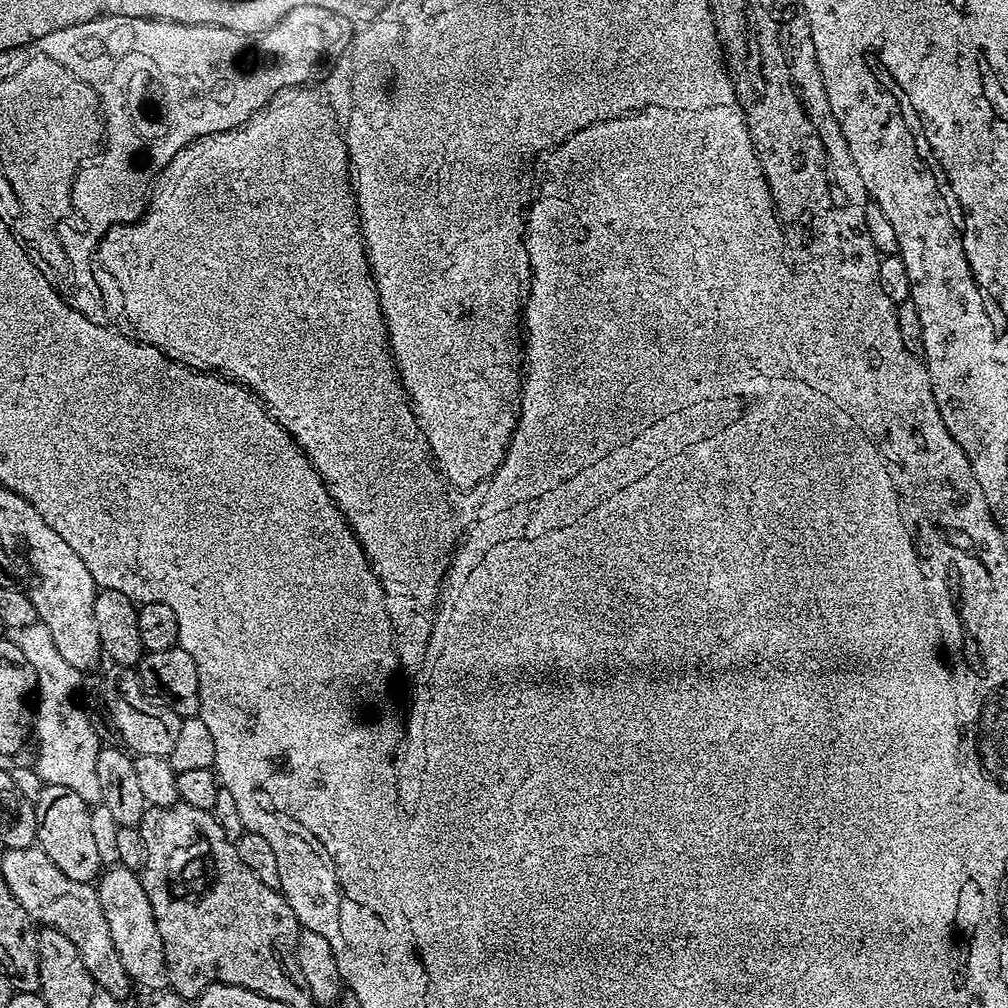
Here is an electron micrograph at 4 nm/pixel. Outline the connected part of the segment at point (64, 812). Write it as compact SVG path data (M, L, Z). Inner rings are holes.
M59 782L49 783L38 801L39 847L52 859L54 866L62 870L62 874L83 884L92 884L101 875L104 864L98 854L97 839L94 838L94 827L91 825L92 811L82 794L74 794L74 790Z

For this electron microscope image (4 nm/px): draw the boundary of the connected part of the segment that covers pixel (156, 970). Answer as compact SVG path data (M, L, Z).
M112 866L99 877L98 891L110 926L110 936L114 938L120 960L129 977L148 988L163 989L169 983L168 954L143 879L131 868Z

